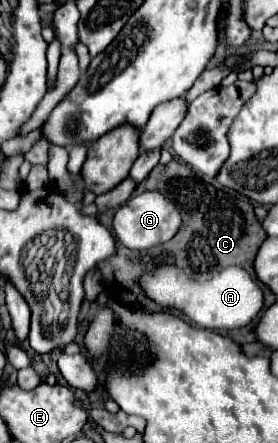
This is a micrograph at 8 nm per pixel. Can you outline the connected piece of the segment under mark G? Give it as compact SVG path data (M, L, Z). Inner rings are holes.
M144 191L140 195L130 197L114 215L114 231L118 241L132 251L146 251L154 245L170 241L180 227L178 209L158 191Z

